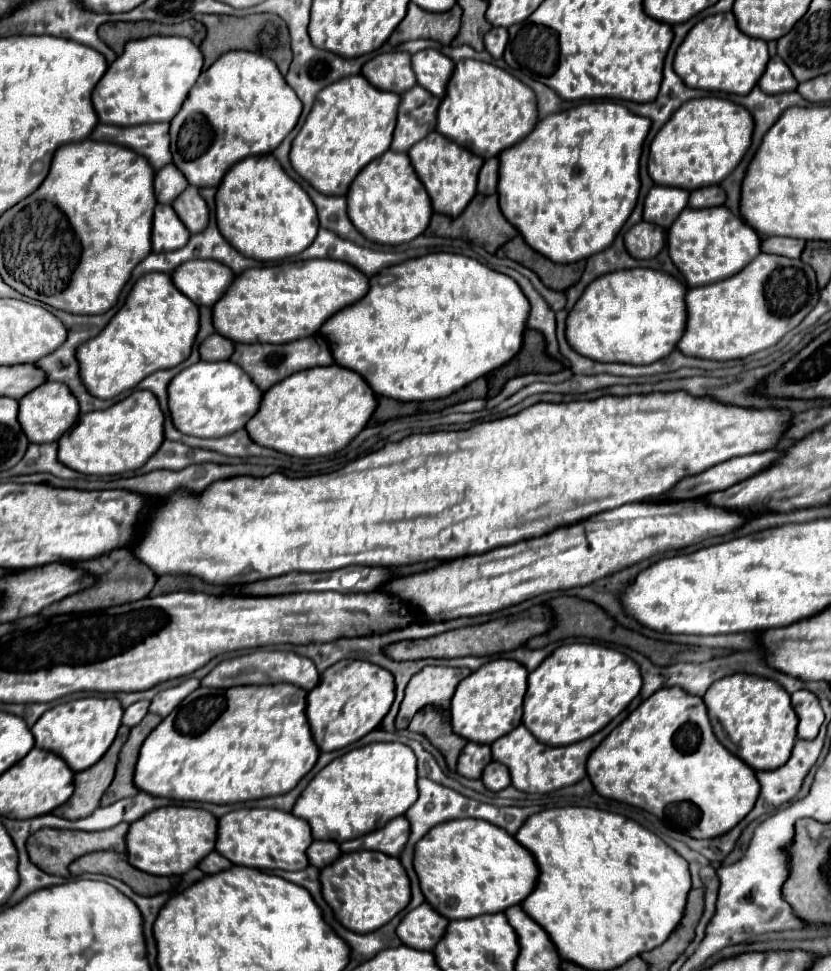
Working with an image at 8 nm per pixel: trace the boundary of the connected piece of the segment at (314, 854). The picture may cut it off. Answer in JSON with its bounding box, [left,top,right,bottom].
[307,841,341,869]

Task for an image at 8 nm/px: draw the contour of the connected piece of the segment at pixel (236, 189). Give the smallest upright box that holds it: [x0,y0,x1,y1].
[215,155,319,261]

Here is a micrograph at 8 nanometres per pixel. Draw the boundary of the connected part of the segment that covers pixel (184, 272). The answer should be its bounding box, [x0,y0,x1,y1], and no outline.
[171,259,233,307]

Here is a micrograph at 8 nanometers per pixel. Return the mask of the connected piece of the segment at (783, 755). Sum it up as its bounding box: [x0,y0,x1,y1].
[703,673,797,771]

